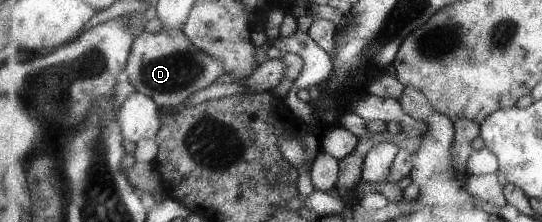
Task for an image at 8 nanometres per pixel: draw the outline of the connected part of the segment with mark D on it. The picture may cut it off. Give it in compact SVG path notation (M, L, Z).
M180 30L161 31L159 33L142 32L131 45L129 60L127 61L128 77L136 86L138 92L151 97L162 108L186 104L194 93L215 83L216 77L225 74L223 61L202 50Z

